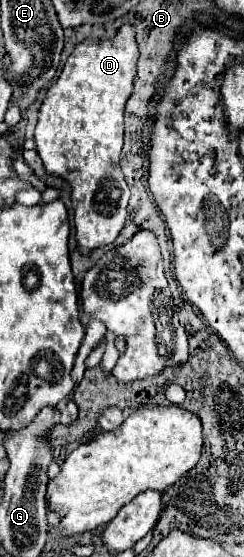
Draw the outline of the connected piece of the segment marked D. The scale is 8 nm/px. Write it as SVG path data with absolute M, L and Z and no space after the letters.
M123 25L119 29L119 33L115 33L115 37L111 39L101 39L101 41L83 41L79 43L73 53L69 55L59 79L49 87L45 99L43 99L43 105L39 109L39 121L37 121L37 127L35 127L35 151L39 153L43 165L45 165L45 171L49 175L57 175L61 179L65 179L69 185L71 185L71 205L73 205L73 211L75 211L75 239L77 239L77 245L79 245L79 253L81 255L89 255L93 249L97 247L105 247L105 245L111 245L115 243L115 239L119 237L121 229L123 229L123 223L125 223L125 209L127 209L127 201L129 201L129 187L125 183L125 177L121 173L121 167L119 167L119 155L121 155L121 147L123 147L123 113L125 113L125 101L129 99L131 91L133 91L133 81L135 81L135 75L137 75L137 69L135 69L135 63L137 63L137 57L139 57L139 51L137 51L137 41L135 41L135 35L133 35L133 27L131 25Z

